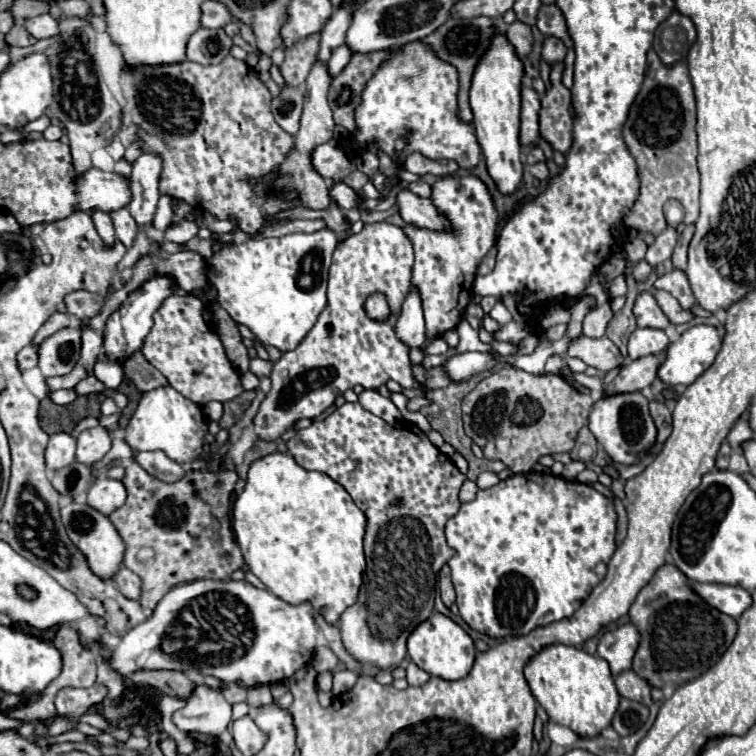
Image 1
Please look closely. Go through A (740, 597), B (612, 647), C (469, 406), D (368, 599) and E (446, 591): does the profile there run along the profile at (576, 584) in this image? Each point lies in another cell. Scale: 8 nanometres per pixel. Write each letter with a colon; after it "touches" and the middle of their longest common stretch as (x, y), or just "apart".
A: apart
B: apart
C: touches (523, 472)
D: touches (445, 535)
E: touches (452, 582)

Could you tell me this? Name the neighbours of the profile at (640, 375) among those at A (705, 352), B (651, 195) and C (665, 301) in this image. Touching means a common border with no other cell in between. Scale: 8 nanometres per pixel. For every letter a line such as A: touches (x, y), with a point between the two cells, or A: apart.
A: touches (660, 364)
B: apart
C: apart

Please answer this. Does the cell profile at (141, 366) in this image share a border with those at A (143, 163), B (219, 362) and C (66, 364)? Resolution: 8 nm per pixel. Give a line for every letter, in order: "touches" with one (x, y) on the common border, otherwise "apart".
A: apart
B: touches (154, 367)
C: apart

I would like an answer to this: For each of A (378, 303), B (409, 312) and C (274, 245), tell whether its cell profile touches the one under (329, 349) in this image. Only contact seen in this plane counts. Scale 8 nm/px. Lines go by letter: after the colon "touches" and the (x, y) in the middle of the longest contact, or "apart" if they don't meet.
A: touches (386, 303)
B: touches (397, 321)
C: touches (325, 305)

